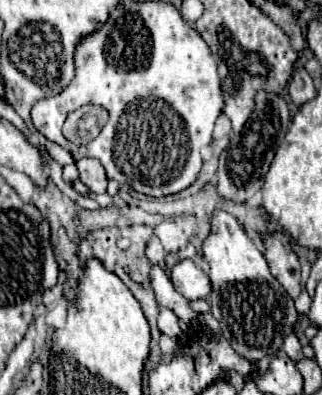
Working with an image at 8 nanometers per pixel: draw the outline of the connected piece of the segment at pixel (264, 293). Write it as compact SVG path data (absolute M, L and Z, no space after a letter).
M223 210L213 214L213 232L203 244L203 258L209 264L209 280L213 286L209 298L211 314L219 320L223 336L233 350L249 362L277 354L283 348L283 338L299 324L299 314L293 298L269 272L265 256L231 214Z

